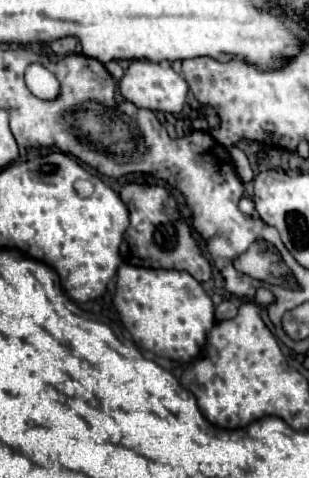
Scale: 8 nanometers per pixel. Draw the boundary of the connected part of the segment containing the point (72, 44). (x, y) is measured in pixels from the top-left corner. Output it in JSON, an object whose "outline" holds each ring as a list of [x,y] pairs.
{"outline":[[[66,36],[66,38],[58,38],[58,40],[54,40],[54,42],[50,44],[50,48],[52,48],[56,54],[66,56],[66,54],[70,54],[70,52],[74,52],[74,50],[76,50],[76,44],[78,44],[78,40],[76,40],[76,38]]]}

